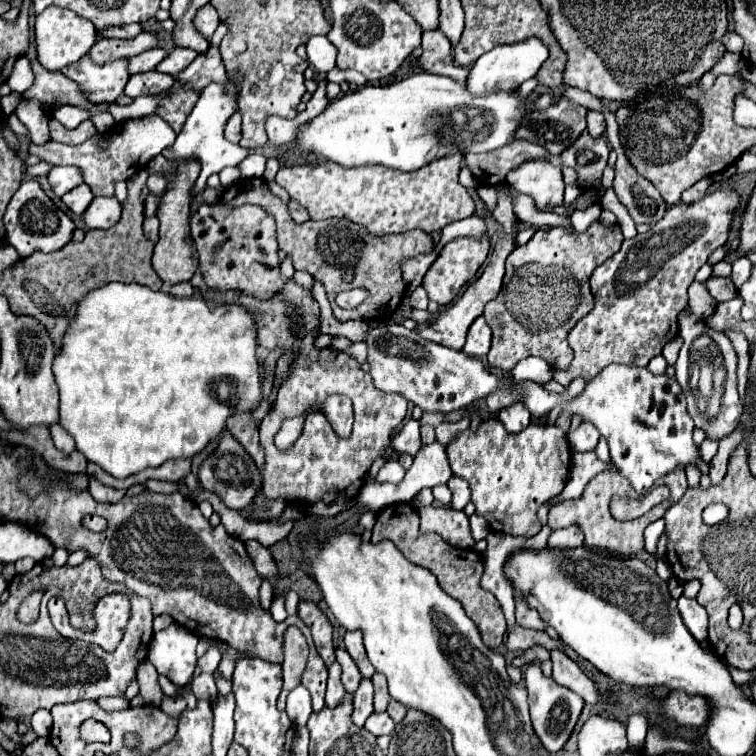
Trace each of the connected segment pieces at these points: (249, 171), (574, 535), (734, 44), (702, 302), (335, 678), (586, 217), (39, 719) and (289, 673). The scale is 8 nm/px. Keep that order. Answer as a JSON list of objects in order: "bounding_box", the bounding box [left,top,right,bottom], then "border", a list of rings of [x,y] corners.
[{"bounding_box":[240,153,266,179],"border":[[[250,153],[250,157],[246,157],[242,161],[240,171],[242,171],[242,177],[244,179],[250,179],[250,177],[262,177],[264,173],[264,165],[266,165],[266,157],[264,155],[258,155],[258,153]]]},{"bounding_box":[548,525,584,547],"border":[[[578,525],[556,529],[548,539],[550,547],[580,547],[582,543],[584,543],[584,533],[580,531]]]},{"bounding_box":[724,31,742,53],"border":[[[730,31],[730,33],[726,33],[724,37],[724,47],[726,47],[726,51],[730,51],[730,53],[740,53],[740,49],[742,49],[742,37],[738,37],[738,33],[734,33],[734,31]]]},{"bounding_box":[688,281,718,319],"border":[[[694,281],[688,289],[688,309],[698,315],[700,319],[708,319],[714,315],[718,301],[714,301],[714,297],[708,293],[706,285]]]},{"bounding_box":[326,663,344,707],"border":[[[334,663],[328,669],[328,689],[326,689],[326,707],[336,707],[344,695],[344,685],[340,681],[340,665]]]},{"bounding_box":[570,205,602,233],"border":[[[592,205],[590,209],[584,209],[584,211],[574,211],[574,213],[570,215],[570,221],[572,221],[574,229],[576,229],[578,233],[582,233],[582,231],[586,231],[586,229],[588,229],[588,225],[590,225],[590,223],[598,221],[600,211],[602,211],[602,209],[600,209],[600,205]]]},{"bounding_box":[31,709,52,737],"border":[[[39,709],[31,717],[32,730],[40,737],[47,737],[52,727],[52,716],[49,710]]]},{"bounding_box":[278,627,308,711],"border":[[[290,627],[286,631],[286,641],[284,641],[284,663],[282,663],[284,693],[280,693],[280,697],[278,697],[278,709],[280,711],[284,711],[286,695],[296,685],[300,685],[300,675],[302,675],[302,669],[306,665],[306,657],[308,657],[308,645],[306,645],[304,635],[300,633],[300,629]]]}]

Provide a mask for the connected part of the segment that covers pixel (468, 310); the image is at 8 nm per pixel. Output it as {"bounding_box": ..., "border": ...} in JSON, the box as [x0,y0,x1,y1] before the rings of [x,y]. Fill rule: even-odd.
{"bounding_box":[420,193,520,351],"border":[[[498,193],[498,205],[496,205],[496,209],[494,209],[492,215],[494,215],[496,221],[502,225],[502,239],[496,243],[496,247],[494,247],[494,251],[492,251],[492,257],[490,257],[490,263],[484,267],[484,273],[482,273],[458,299],[454,299],[454,301],[450,303],[450,307],[446,307],[446,309],[440,311],[438,315],[434,315],[434,319],[430,321],[430,325],[420,331],[420,335],[422,335],[424,339],[430,339],[430,341],[434,341],[434,343],[440,343],[440,345],[446,345],[446,347],[450,347],[450,349],[458,349],[458,351],[460,351],[460,349],[464,347],[468,327],[474,323],[476,317],[482,315],[484,305],[486,305],[488,301],[492,301],[494,297],[498,297],[498,293],[500,293],[500,289],[502,289],[504,261],[506,261],[506,257],[508,257],[508,255],[514,251],[514,247],[516,247],[516,235],[518,235],[518,225],[520,225],[520,221],[518,221],[516,215],[512,213],[512,203],[510,203],[510,199],[508,199],[504,193]]]}

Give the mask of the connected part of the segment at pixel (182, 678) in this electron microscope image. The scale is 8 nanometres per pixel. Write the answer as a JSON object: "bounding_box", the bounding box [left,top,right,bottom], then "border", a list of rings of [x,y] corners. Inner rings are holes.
{"bounding_box":[148,623,198,687],"border":[[[172,623],[168,629],[154,633],[148,661],[160,675],[166,675],[178,687],[184,687],[190,683],[196,669],[196,645],[198,637],[188,633],[188,629],[182,629],[182,625]]]}

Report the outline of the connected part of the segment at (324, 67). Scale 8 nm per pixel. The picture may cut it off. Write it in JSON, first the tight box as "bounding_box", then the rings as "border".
{"bounding_box":[306,37,336,73],"border":[[[310,37],[306,43],[308,63],[318,73],[328,73],[336,65],[336,49],[326,37]]]}

